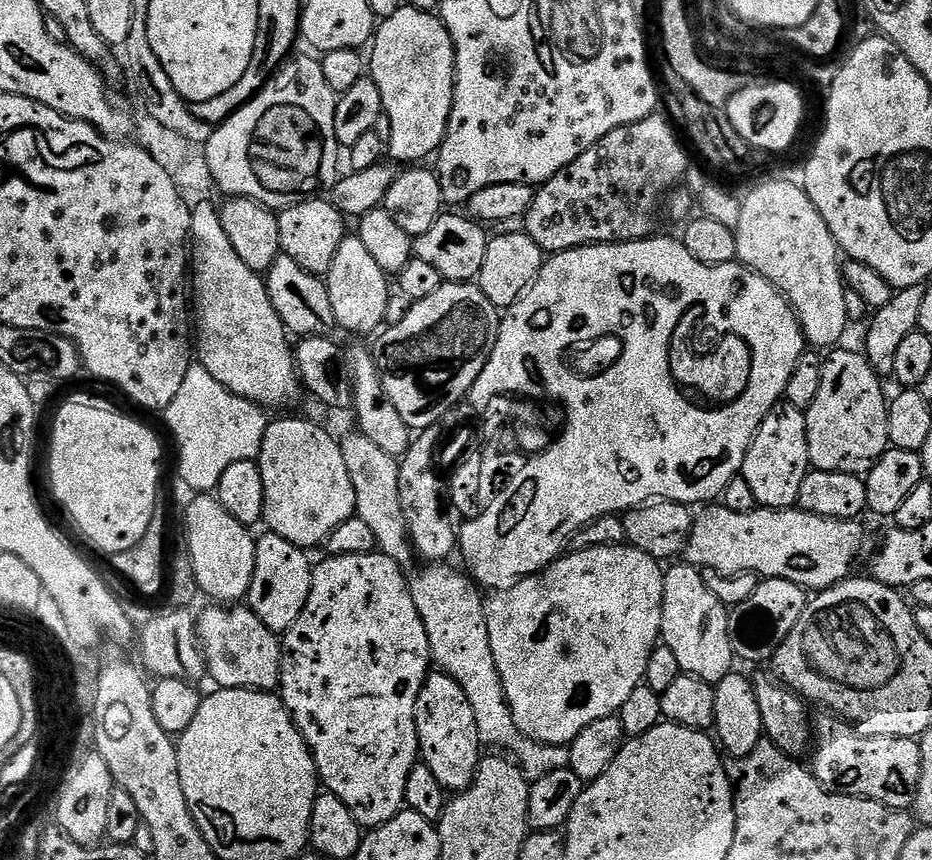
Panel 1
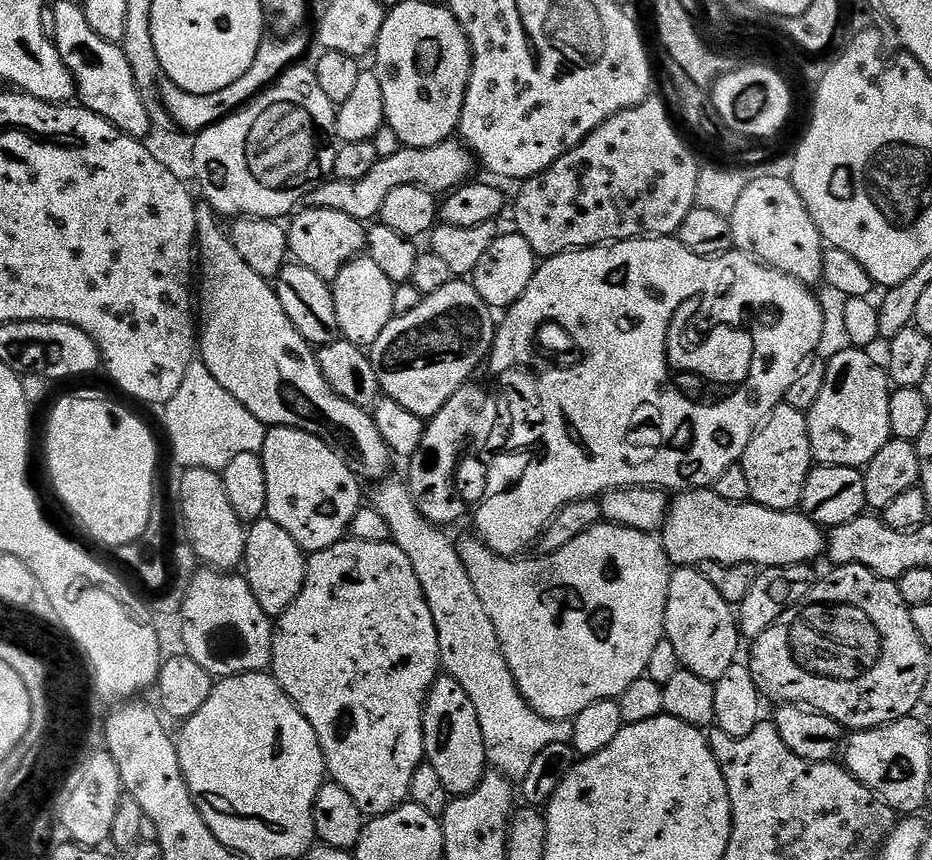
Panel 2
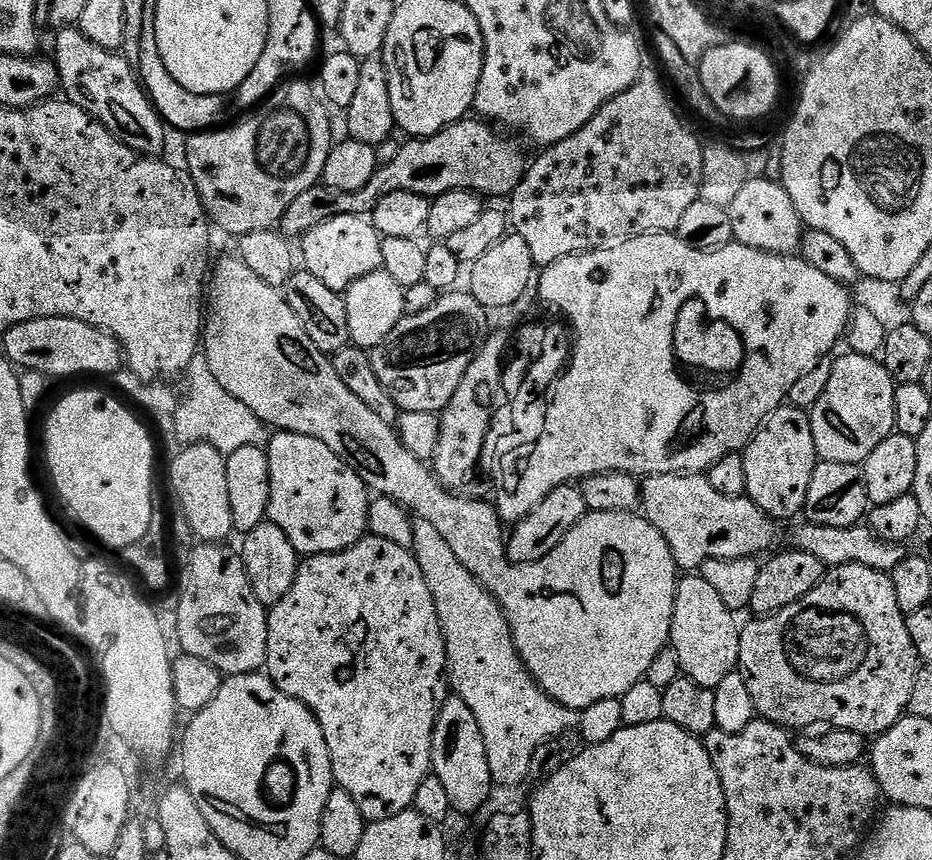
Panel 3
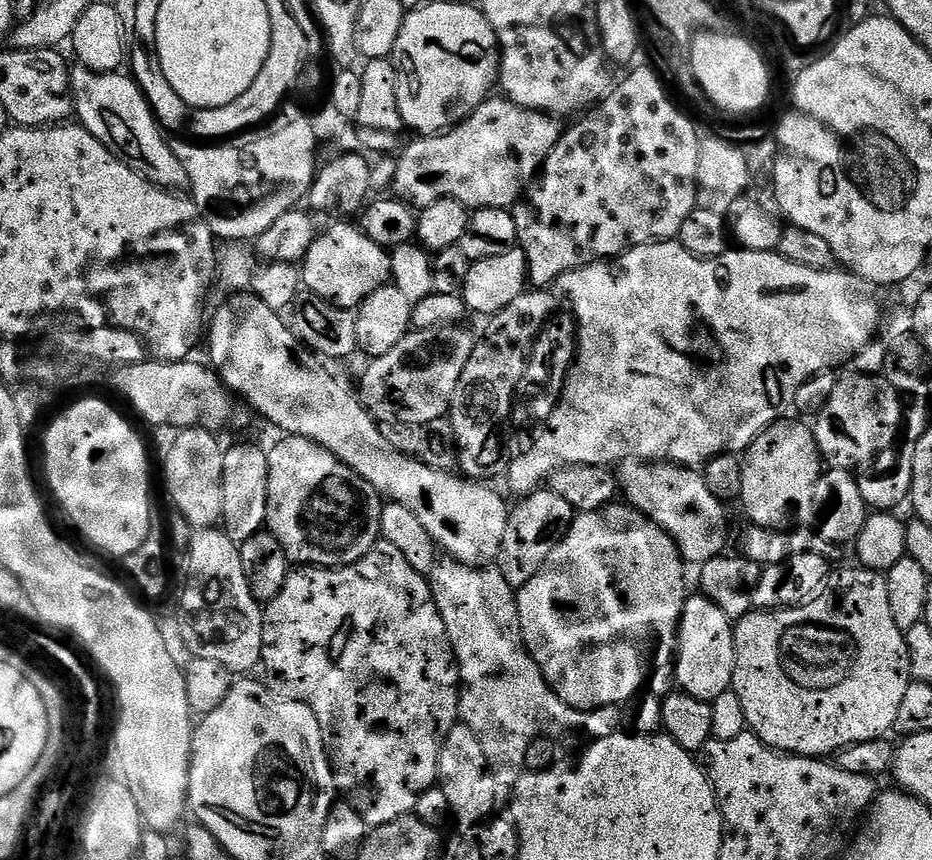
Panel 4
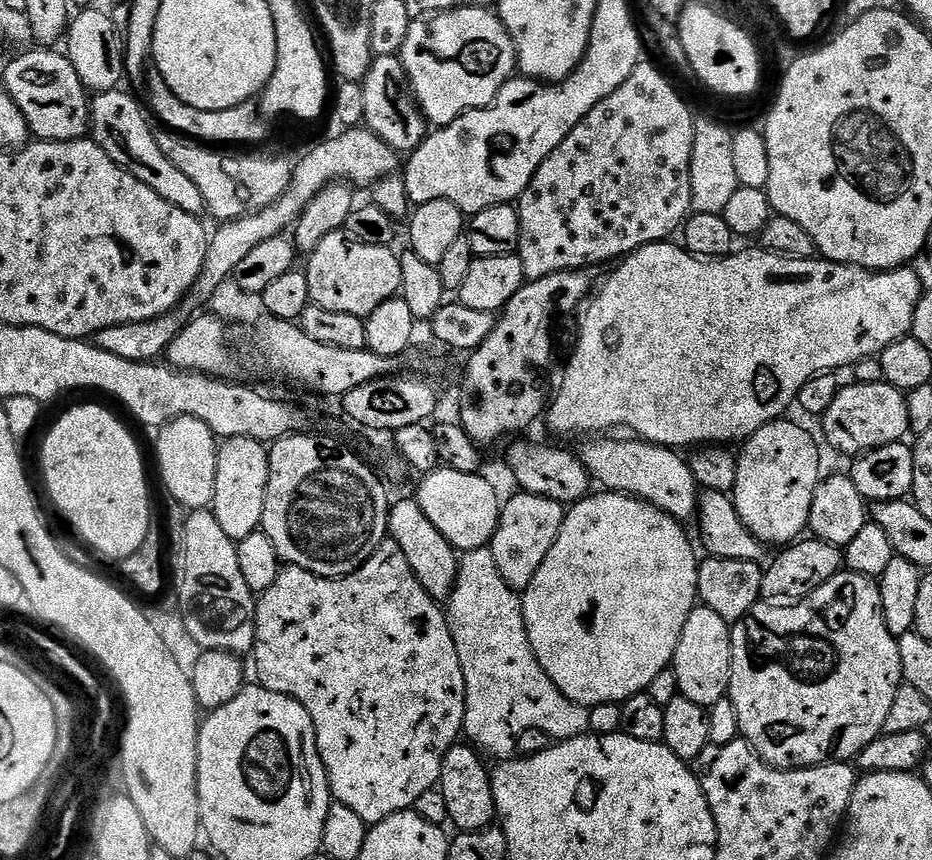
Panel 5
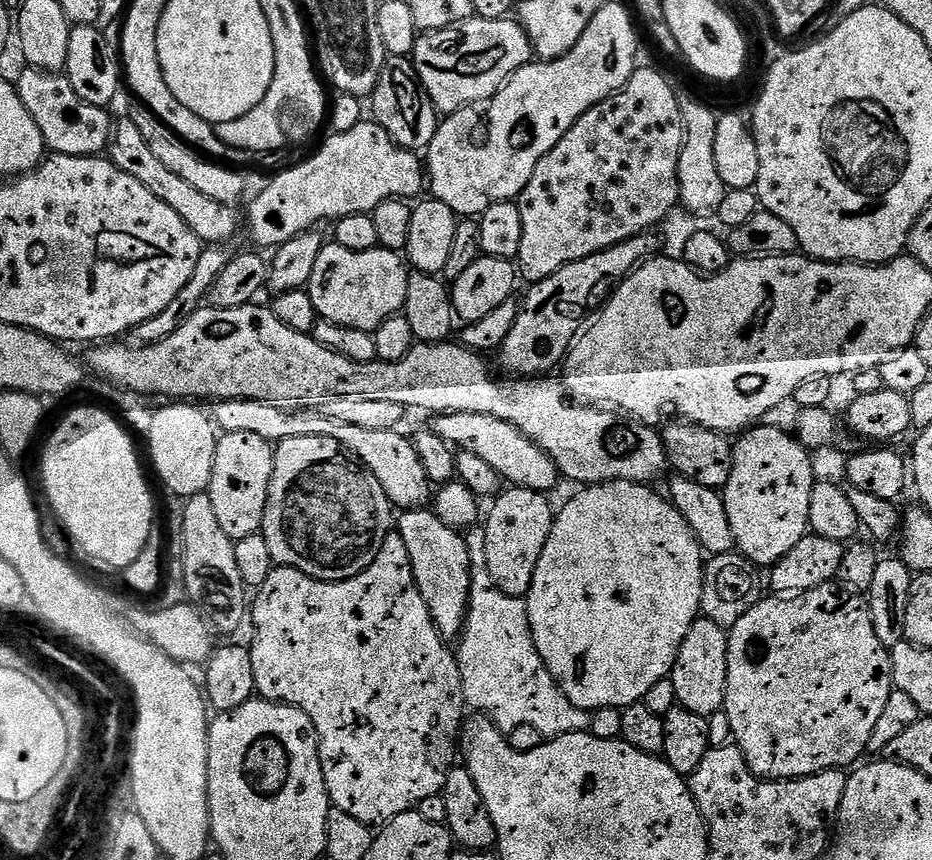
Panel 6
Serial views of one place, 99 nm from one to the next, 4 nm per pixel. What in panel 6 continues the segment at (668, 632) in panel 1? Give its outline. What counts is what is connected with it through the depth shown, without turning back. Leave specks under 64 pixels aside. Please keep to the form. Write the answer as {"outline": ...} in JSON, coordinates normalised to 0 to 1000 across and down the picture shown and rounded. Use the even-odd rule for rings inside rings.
{"outline":[[[749,719],[732,747],[732,756],[721,776],[720,791],[726,820],[745,830],[765,833],[777,822],[779,788],[781,787],[781,737],[766,723]]]}

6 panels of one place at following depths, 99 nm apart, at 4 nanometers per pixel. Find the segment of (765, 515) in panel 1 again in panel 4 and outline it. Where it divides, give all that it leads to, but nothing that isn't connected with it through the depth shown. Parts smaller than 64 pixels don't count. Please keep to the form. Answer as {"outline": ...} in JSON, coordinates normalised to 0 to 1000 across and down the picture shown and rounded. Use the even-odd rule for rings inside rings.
{"outline":[[[672,535],[663,544],[663,567],[677,590],[717,620],[739,657],[755,656],[780,638],[777,637],[781,633],[778,583],[762,574],[762,565],[758,565],[750,548],[716,537]]]}

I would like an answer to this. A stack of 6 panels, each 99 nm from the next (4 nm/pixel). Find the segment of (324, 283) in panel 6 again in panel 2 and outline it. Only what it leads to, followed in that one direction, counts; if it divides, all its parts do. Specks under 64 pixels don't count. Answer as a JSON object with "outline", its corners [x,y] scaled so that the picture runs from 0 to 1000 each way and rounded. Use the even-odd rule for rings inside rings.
{"outline":[[[328,242],[319,245],[312,252],[313,262],[310,259],[307,265],[312,301],[328,309],[328,314],[337,314],[341,323],[358,328],[365,315],[394,290],[392,262],[386,262],[387,257],[372,244],[364,247],[361,242]]]}

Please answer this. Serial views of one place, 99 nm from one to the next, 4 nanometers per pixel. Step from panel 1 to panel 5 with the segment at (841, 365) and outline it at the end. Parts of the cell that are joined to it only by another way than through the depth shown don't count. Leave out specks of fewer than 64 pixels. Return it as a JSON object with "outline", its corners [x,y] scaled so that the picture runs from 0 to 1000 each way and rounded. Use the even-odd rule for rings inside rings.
{"outline":[[[917,444],[902,450],[901,457],[891,467],[891,477],[882,485],[884,493],[884,507],[888,510],[888,516],[897,526],[907,526],[913,533],[922,531],[929,526],[937,526],[940,521],[945,521],[952,516],[965,516],[971,510],[970,506],[975,506],[974,495],[974,462],[965,451],[957,447],[920,447]]]}

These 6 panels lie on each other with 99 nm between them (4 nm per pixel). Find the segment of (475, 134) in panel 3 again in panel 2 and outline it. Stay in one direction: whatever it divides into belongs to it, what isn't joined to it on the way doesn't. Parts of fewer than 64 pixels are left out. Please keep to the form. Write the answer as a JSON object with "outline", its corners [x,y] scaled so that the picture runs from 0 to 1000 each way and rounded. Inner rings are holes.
{"outline":[[[477,165],[465,172],[440,172],[428,176],[422,179],[421,192],[417,195],[409,194],[402,201],[401,208],[398,210],[399,220],[388,224],[383,233],[371,237],[372,245],[385,249],[387,252],[395,251],[398,247],[399,250],[407,249],[414,226],[418,226],[421,221],[432,214],[456,219],[457,222],[465,226],[480,226],[503,213],[505,205],[502,203],[506,200],[506,191],[509,195],[509,183],[497,166]]]}

